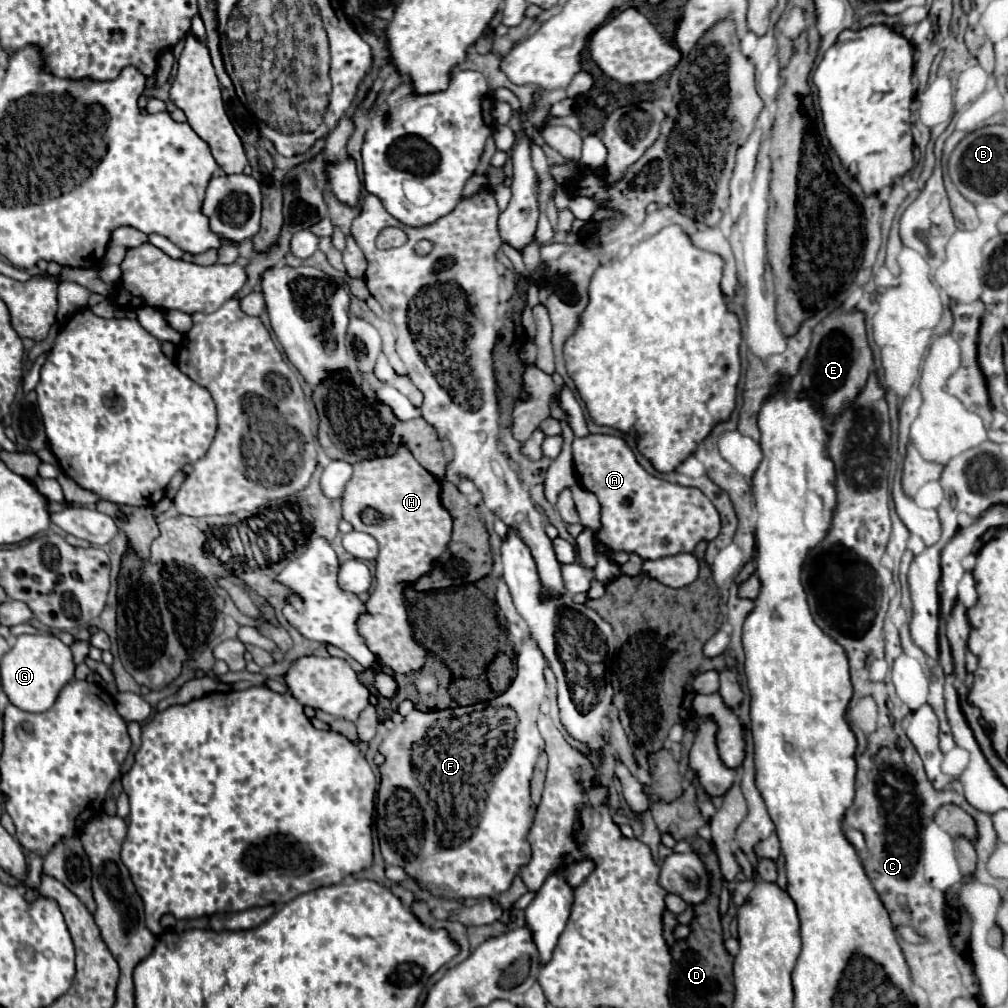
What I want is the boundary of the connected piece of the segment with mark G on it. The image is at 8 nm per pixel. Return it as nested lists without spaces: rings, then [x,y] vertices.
[[[19,635],[13,649],[1,659],[1,685],[9,701],[29,713],[43,713],[57,701],[61,689],[73,679],[71,649],[55,635]]]

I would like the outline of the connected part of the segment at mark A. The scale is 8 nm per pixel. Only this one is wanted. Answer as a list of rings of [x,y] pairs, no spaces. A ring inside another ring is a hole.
[[[587,435],[573,441],[573,461],[579,483],[593,491],[601,503],[601,531],[597,537],[613,551],[637,553],[641,559],[663,559],[669,555],[691,553],[699,541],[711,541],[719,535],[721,523],[715,505],[693,487],[673,485],[649,475],[635,459],[631,447],[613,435]]]

